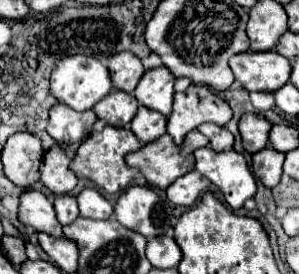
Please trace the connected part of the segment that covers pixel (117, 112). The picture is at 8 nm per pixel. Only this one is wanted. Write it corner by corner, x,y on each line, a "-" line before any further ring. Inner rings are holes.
112,90
106,98
102,98
94,106
98,118
106,120
110,126
116,128
126,128
130,120
136,116
136,110
138,110
138,100
132,94
120,90

